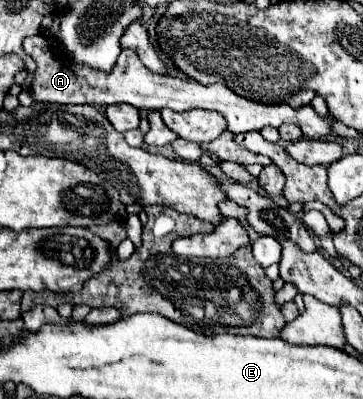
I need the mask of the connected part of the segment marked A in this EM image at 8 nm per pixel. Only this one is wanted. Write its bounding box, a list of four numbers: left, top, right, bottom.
[22,35,336,139]

